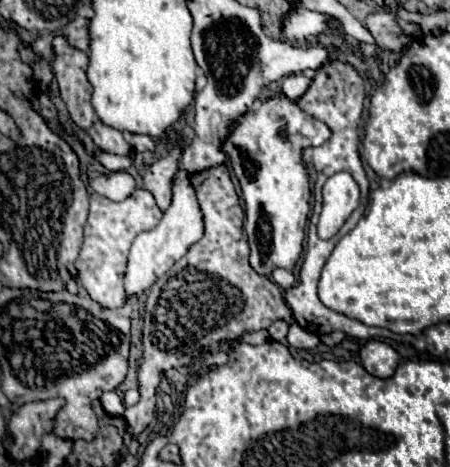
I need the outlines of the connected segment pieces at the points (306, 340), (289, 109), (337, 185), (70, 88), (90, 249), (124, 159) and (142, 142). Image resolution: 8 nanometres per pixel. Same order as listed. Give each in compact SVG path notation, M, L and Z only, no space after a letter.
M293 324L289 328L289 334L287 334L287 342L295 348L312 350L319 344L319 336L317 334L311 334L309 330L303 330L299 324Z
M279 94L261 102L259 110L243 114L223 140L221 150L227 154L243 190L251 266L263 276L271 276L275 266L291 270L303 252L311 200L309 170L303 162L303 148L321 146L327 138L331 138L331 130L325 122L303 114L295 100Z
M347 172L331 176L323 186L323 210L317 224L317 234L327 240L337 234L351 212L359 206L359 186Z
M55 38L53 40L53 50L55 50L55 62L53 62L53 72L59 84L59 94L61 100L67 104L71 120L89 130L89 126L95 120L95 110L91 106L91 84L85 76L87 70L87 56L67 44L65 38Z
M135 190L127 200L113 202L105 196L91 194L91 210L85 226L85 238L81 252L75 260L77 278L87 294L99 302L103 308L119 308L125 302L125 288L123 288L123 274L125 262L129 256L131 242L135 234L151 230L159 224L163 212L157 208L155 198L147 190Z
M95 150L95 158L111 172L119 172L119 170L129 170L133 166L133 154L125 154L125 156L119 156L119 154L107 154L105 150Z
M132 134L129 144L135 152L155 151L155 139L148 135Z

